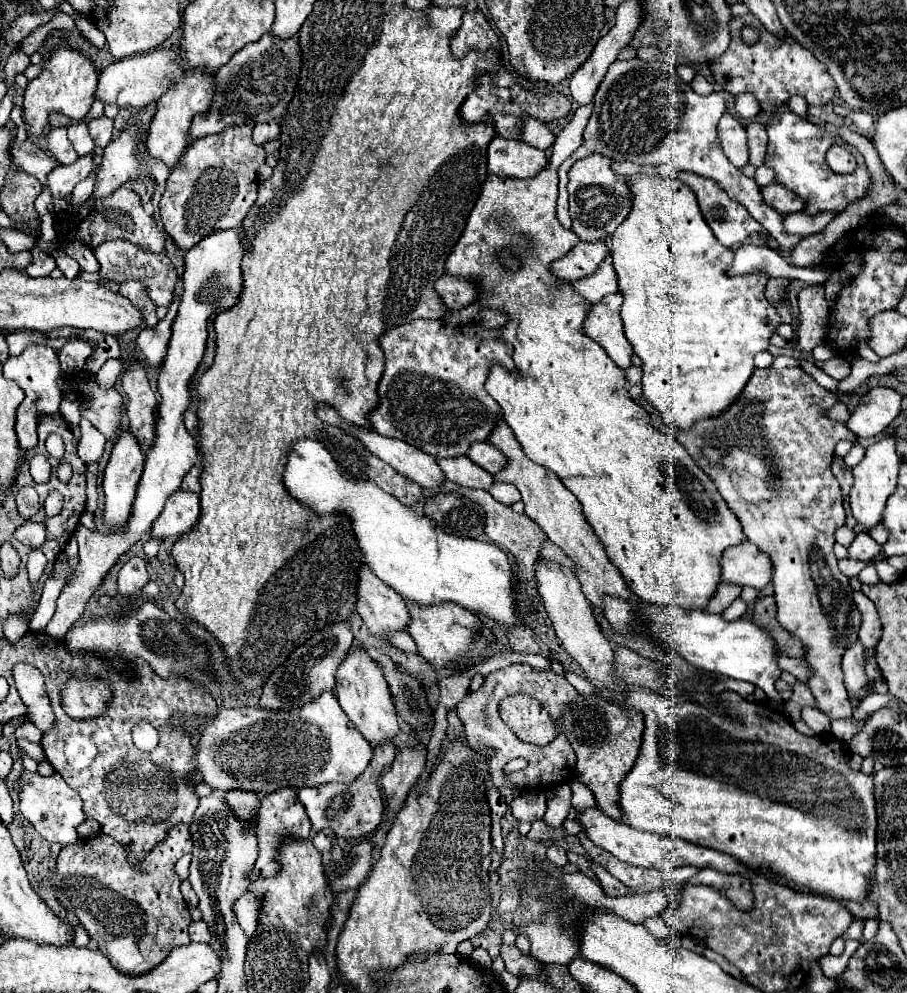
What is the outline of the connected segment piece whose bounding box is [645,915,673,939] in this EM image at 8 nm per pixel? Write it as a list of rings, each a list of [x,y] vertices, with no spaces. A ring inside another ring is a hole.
[[[657,915],[657,917],[649,917],[649,919],[645,919],[645,927],[655,935],[655,937],[661,937],[661,939],[665,939],[665,937],[669,937],[669,935],[673,935],[667,927],[665,927],[667,923],[665,923],[665,919],[661,917],[661,915]]]

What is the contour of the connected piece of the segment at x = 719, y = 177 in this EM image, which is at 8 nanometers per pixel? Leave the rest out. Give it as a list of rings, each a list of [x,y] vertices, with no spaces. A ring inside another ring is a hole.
[[[641,59],[615,61],[595,93],[595,107],[583,131],[583,145],[559,167],[559,189],[567,187],[567,171],[571,165],[589,153],[599,153],[617,161],[633,161],[637,165],[669,165],[677,173],[689,171],[703,175],[719,183],[731,199],[739,201],[753,215],[753,219],[757,219],[769,231],[769,235],[777,239],[781,257],[789,261],[793,247],[801,239],[797,235],[787,237],[781,225],[783,215],[771,211],[771,207],[763,203],[757,183],[743,175],[743,171],[731,165],[723,155],[715,135],[715,125],[719,115],[725,111],[725,97],[720,92],[707,97],[697,95],[677,77],[675,69],[667,69],[667,65]]]

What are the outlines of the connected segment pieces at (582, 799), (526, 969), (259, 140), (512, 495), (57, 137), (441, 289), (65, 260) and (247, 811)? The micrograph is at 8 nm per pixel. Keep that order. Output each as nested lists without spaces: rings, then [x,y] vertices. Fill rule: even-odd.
[[[573,779],[571,781],[571,791],[573,791],[571,803],[573,803],[573,807],[577,811],[581,811],[585,807],[595,807],[595,797],[593,797],[593,793],[591,793],[591,789],[587,785],[583,785],[581,781]]]
[[[501,945],[501,953],[499,953],[505,961],[505,967],[507,971],[523,977],[523,975],[529,975],[529,977],[537,977],[537,973],[541,971],[543,965],[539,965],[539,961],[535,961],[533,957],[529,955],[521,955],[519,949],[515,945]]]
[[[257,123],[253,129],[253,141],[257,145],[265,145],[279,137],[279,125],[277,123]]]
[[[495,483],[489,493],[499,501],[499,503],[505,503],[505,505],[513,505],[519,501],[519,491],[513,491],[513,485],[509,483]]]
[[[65,127],[51,129],[49,135],[47,135],[47,143],[49,143],[49,151],[53,153],[53,157],[55,157],[61,165],[71,165],[71,163],[75,163],[75,159],[79,157],[79,155],[75,153],[75,149],[71,147],[69,139],[67,139]]]
[[[451,275],[439,277],[435,281],[435,291],[449,311],[459,311],[477,299],[477,287],[473,281],[455,279]]]
[[[57,251],[57,267],[63,271],[63,275],[65,275],[67,279],[75,279],[77,273],[81,271],[79,263],[77,263],[73,257],[69,257],[69,255],[65,255],[65,253],[59,253],[59,251]]]
[[[229,791],[225,793],[225,799],[231,803],[231,807],[235,807],[237,815],[243,815],[243,819],[247,819],[247,815],[251,815],[251,819],[257,819],[257,793]]]

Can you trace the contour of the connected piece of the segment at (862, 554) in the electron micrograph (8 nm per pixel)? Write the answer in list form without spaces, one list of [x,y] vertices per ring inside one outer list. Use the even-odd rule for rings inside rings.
[[[857,533],[853,543],[847,547],[847,551],[849,551],[849,559],[869,561],[881,553],[881,545],[875,543],[867,533]]]

